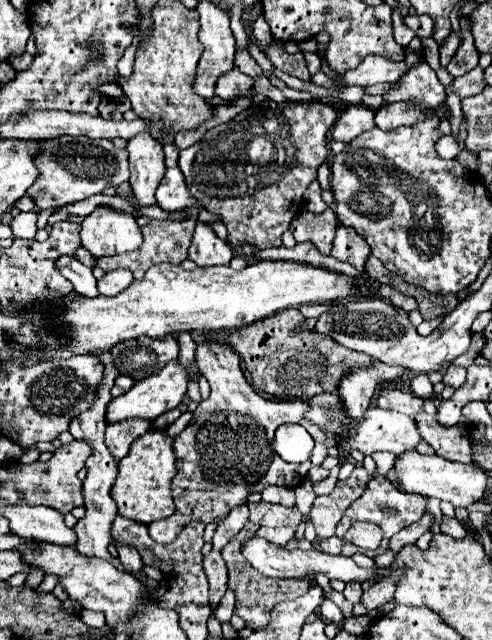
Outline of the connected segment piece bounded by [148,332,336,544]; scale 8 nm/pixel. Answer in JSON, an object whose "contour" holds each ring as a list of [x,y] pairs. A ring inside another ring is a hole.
{"contour":[[[192,332],[192,338],[198,344],[196,364],[208,378],[210,396],[198,404],[192,422],[174,438],[178,474],[172,480],[172,498],[176,510],[170,518],[148,526],[150,536],[160,544],[174,540],[190,520],[204,520],[206,524],[212,520],[220,522],[234,506],[246,504],[248,494],[262,492],[264,486],[298,486],[306,478],[308,470],[322,464],[328,456],[328,448],[336,444],[332,434],[322,432],[316,424],[304,418],[304,412],[310,410],[304,400],[274,402],[258,396],[246,382],[240,358],[234,350],[230,350],[230,346],[206,340],[200,332]],[[280,424],[300,424],[314,436],[316,448],[310,460],[302,464],[288,464],[272,450],[274,430]]]}

